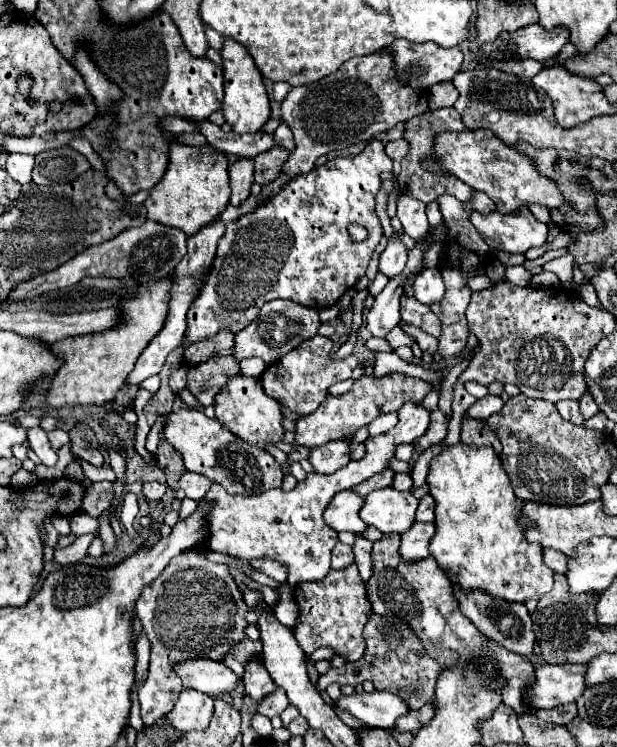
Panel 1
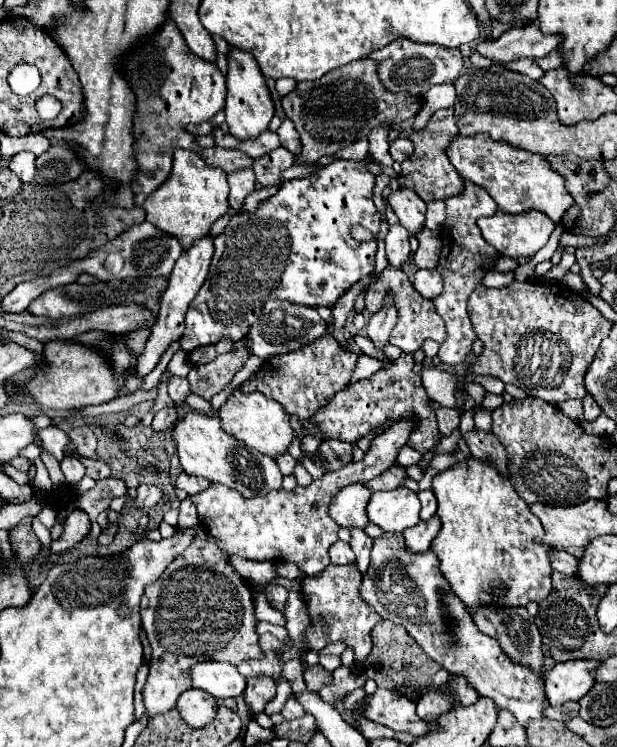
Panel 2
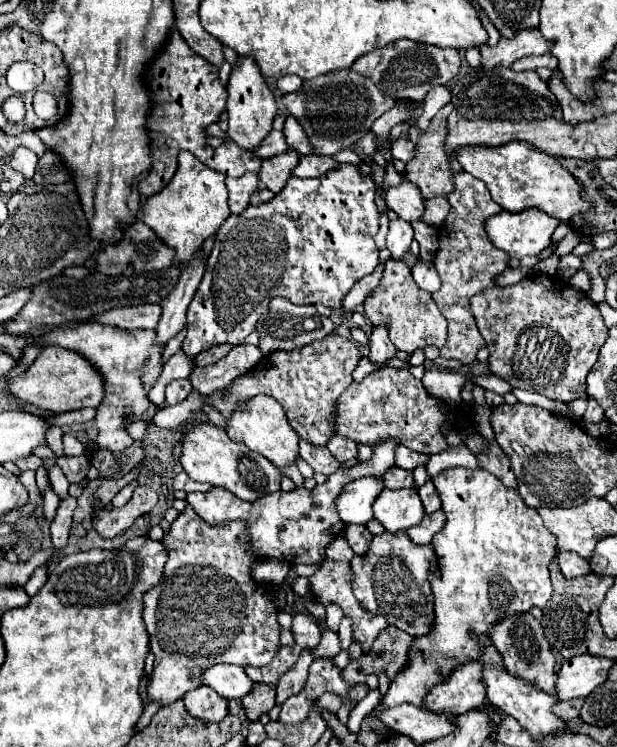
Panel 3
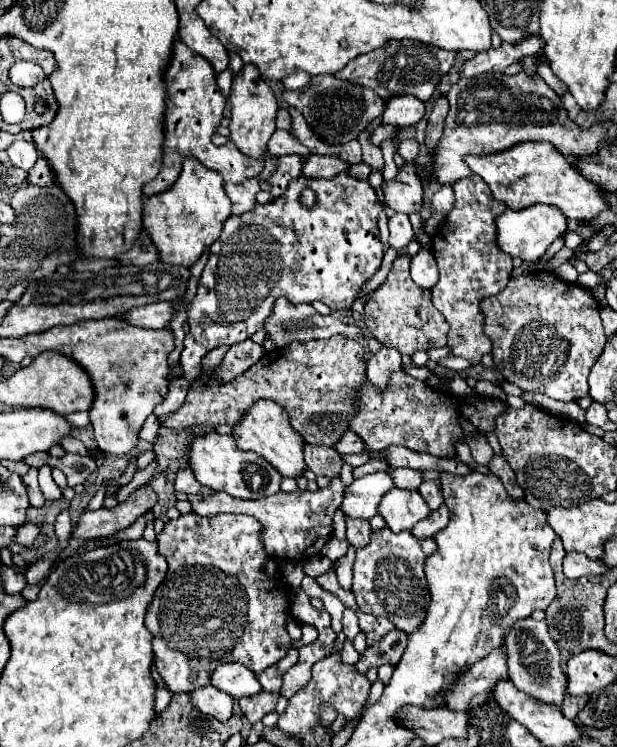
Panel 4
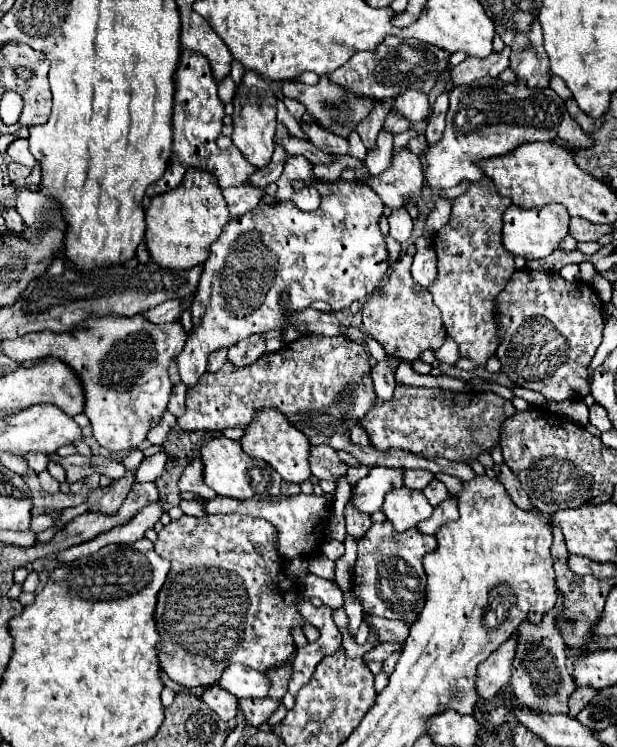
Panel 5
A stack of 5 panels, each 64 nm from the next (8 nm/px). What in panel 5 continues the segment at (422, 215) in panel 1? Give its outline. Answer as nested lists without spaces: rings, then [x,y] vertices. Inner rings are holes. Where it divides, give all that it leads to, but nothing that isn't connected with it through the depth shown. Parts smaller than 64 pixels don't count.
[[[406,148],[392,158],[388,170],[372,178],[360,180],[368,184],[388,208],[406,208],[408,200],[418,200],[422,196],[422,164],[416,154],[408,152]]]

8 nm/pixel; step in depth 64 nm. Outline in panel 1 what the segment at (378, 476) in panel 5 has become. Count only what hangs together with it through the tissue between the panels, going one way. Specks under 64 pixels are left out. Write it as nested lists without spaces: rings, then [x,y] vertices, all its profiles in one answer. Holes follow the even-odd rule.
[[[342,490],[332,498],[328,508],[324,510],[324,522],[336,532],[362,534],[366,530],[364,522],[358,516],[362,504],[364,498],[360,494],[354,494],[352,490]]]

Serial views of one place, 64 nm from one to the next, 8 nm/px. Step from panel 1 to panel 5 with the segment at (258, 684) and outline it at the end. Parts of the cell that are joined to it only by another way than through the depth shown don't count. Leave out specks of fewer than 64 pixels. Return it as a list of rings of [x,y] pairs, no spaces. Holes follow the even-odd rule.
[[[242,698],[240,700],[240,708],[242,708],[242,714],[244,714],[244,720],[248,724],[252,724],[254,728],[264,724],[270,714],[280,706],[278,700],[274,698],[258,698],[258,700],[252,700],[252,698]]]

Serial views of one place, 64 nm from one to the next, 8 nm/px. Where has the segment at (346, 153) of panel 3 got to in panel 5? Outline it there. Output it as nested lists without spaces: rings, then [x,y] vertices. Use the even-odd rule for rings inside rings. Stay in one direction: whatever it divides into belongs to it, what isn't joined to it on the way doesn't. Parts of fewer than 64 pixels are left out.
[[[356,131],[350,133],[348,155],[364,161],[367,150]]]

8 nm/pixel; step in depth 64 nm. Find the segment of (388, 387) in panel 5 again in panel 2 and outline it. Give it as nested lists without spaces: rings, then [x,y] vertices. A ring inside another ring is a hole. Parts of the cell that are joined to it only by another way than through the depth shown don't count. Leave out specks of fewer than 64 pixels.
[[[388,292],[388,296],[384,298],[384,306],[376,314],[370,314],[368,326],[366,326],[368,338],[374,342],[376,348],[382,348],[384,344],[388,344],[390,332],[396,326],[396,322],[398,322],[398,310],[390,300],[390,292]]]

